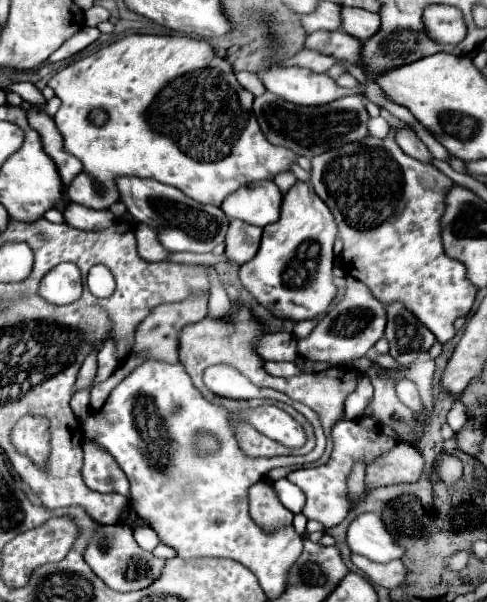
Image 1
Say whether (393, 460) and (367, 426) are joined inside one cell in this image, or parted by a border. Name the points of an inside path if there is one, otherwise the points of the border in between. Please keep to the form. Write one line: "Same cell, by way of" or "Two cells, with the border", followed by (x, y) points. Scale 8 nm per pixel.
Two cells, with the border (366, 466), (371, 465), (376, 459), (378, 459), (378, 457), (385, 455), (388, 451), (393, 450), (393, 448), (397, 447), (399, 444), (411, 443)

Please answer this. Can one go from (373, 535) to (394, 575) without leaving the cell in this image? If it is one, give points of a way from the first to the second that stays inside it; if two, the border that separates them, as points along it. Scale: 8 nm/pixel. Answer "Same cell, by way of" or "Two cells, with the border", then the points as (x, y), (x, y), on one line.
Two cells, with the border (351, 552), (359, 553), (378, 563), (387, 563), (396, 559), (401, 560)

